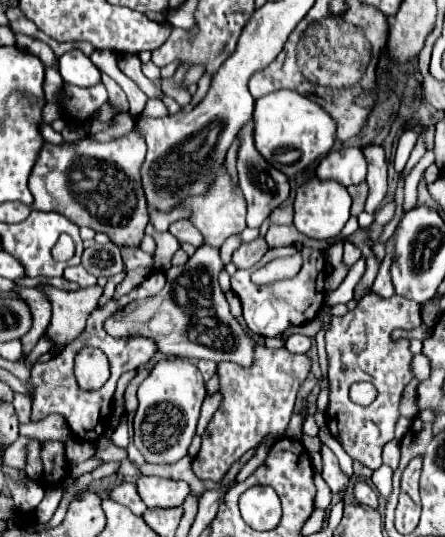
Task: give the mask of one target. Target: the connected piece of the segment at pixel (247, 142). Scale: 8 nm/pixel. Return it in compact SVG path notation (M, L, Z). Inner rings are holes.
M252 120L240 130L242 136L242 146L238 150L238 178L240 178L240 190L248 202L248 216L246 216L246 224L248 228L260 228L262 222L270 216L270 212L280 206L288 194L290 194L290 184L288 178L278 172L276 168L272 168L270 164L266 164L266 160L260 156L260 152L254 148L254 140L252 140Z

